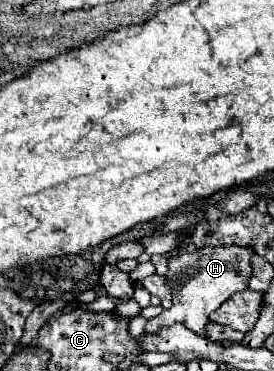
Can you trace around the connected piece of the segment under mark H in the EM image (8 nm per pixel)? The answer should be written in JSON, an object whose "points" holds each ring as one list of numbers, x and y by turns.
{"points":[[200,247,194,253,174,255,168,259,168,273,164,275,166,285,172,291,172,307,162,311,158,317,150,319,146,333,156,333,160,327,170,327,174,323,186,323,198,335,204,335,204,327,210,321,208,315,214,313,230,295,246,289,246,279,250,279,250,259,254,255,252,247]]}

